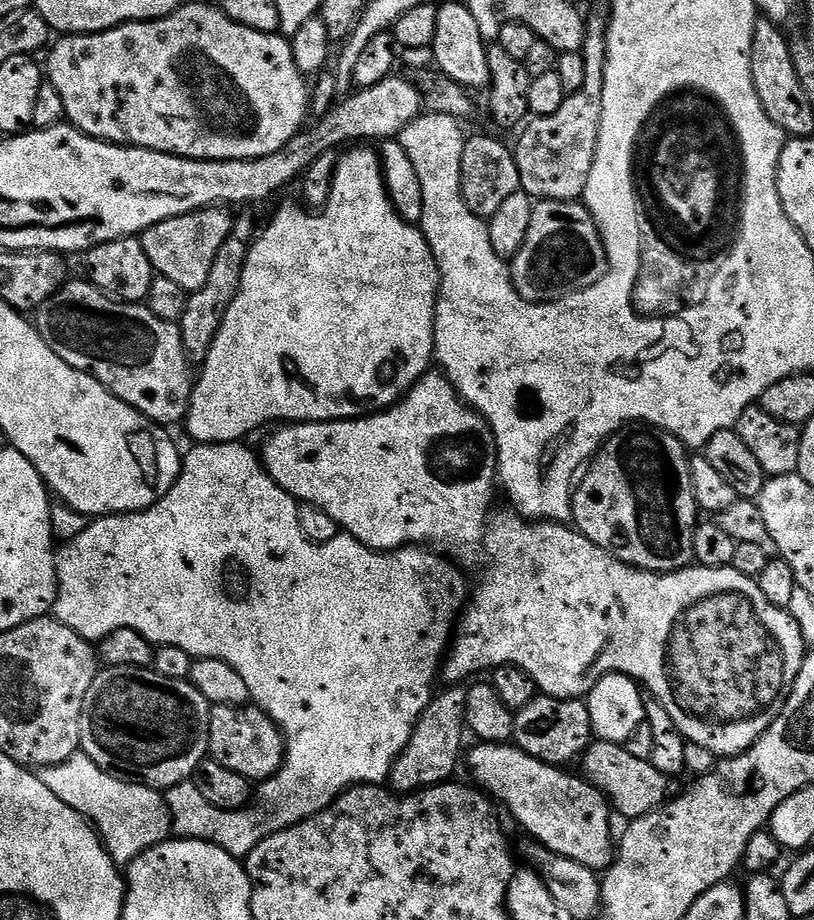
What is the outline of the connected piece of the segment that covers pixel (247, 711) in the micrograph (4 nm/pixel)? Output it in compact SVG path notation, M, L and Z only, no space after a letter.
M213 707L210 714L208 750L211 759L222 762L226 770L234 770L234 774L242 774L242 778L253 782L269 780L284 764L285 747L280 728L261 708Z

